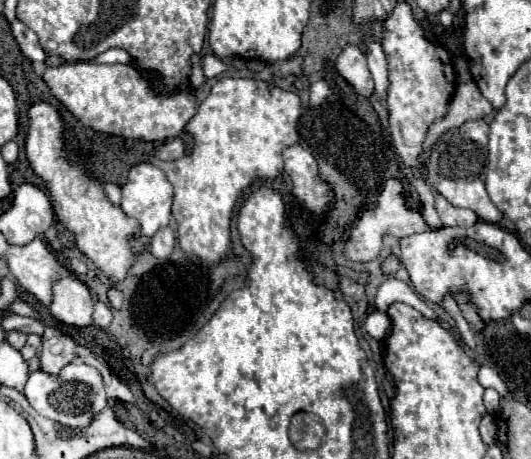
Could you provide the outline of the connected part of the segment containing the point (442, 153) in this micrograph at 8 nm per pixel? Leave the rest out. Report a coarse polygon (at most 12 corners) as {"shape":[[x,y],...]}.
{"shape":[[465,122],[431,148],[427,180],[485,222],[503,214],[483,172],[489,126]]}

